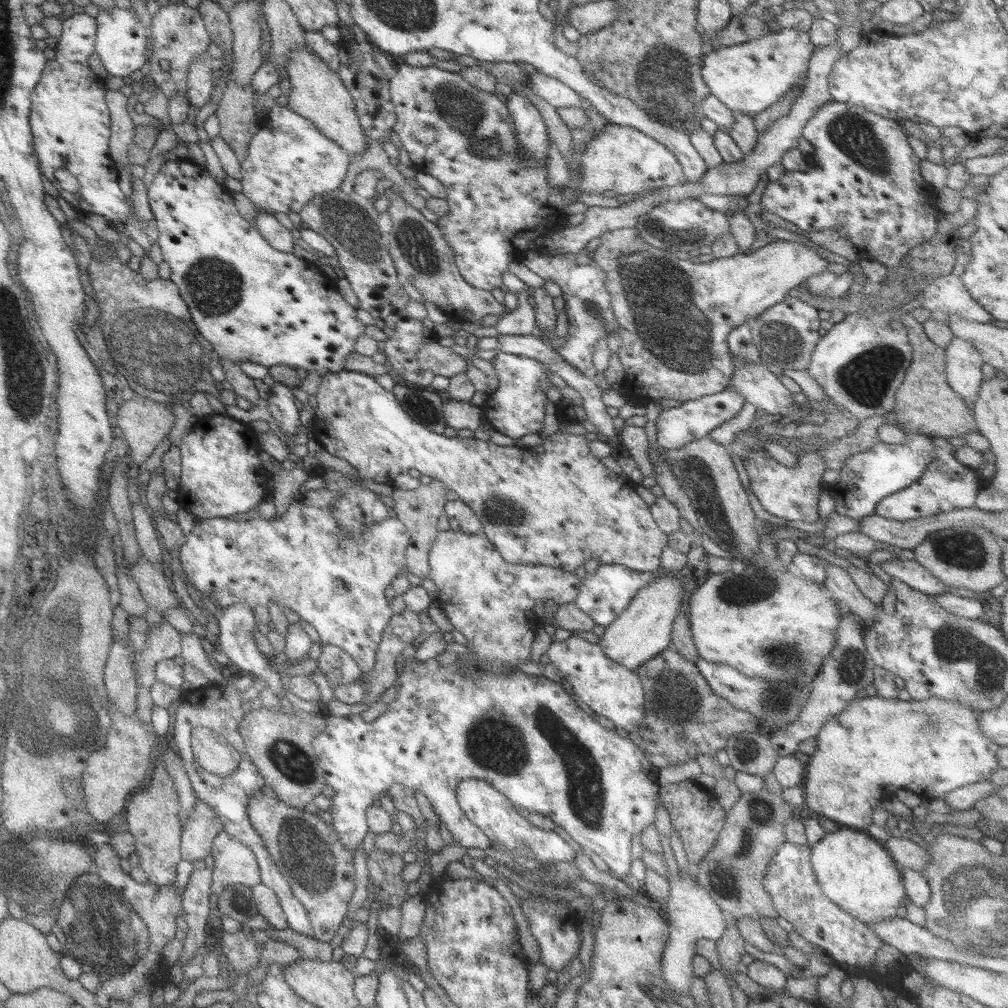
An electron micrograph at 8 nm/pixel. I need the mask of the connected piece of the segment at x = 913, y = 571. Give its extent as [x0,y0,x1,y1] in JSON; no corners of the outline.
[878,560,947,596]

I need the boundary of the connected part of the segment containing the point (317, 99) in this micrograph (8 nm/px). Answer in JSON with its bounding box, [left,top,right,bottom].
[285,46,367,159]

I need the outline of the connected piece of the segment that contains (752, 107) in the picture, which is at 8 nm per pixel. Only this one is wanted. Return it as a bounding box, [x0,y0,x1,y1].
[699,28,813,117]

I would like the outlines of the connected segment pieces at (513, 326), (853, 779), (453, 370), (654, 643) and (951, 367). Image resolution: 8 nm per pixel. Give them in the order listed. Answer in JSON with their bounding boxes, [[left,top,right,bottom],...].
[[495,292,537,337],[804,695,997,831],[415,342,466,378],[597,573,683,671],[943,338,982,402]]

